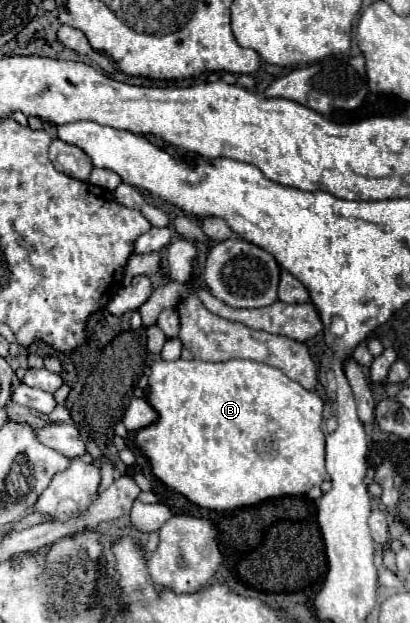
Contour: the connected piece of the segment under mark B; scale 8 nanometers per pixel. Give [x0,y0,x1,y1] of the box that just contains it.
[137,360,329,512]

